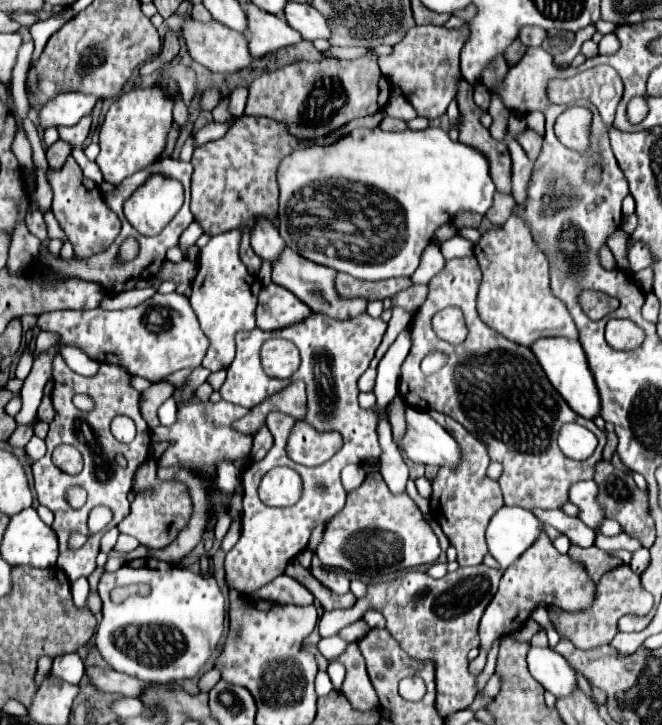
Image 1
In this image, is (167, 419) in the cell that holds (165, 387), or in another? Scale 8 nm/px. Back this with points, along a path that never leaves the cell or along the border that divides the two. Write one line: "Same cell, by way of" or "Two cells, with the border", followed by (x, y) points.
Two cells, with the border (160, 425), (160, 420), (157, 418), (159, 406), (161, 406), (161, 404), (163, 404), (165, 400), (168, 400), (169, 398), (173, 397)

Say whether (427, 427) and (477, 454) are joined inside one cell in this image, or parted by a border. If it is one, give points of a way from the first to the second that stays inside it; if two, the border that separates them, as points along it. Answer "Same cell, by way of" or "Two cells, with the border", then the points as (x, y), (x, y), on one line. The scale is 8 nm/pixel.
Two cells, with the border (428, 411), (431, 418), (447, 430), (447, 432), (450, 432), (451, 436), (455, 437), (455, 440), (462, 448), (462, 464), (455, 469), (444, 468)

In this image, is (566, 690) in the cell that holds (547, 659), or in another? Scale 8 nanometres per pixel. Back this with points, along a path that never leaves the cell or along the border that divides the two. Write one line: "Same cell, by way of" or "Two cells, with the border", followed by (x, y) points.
Same cell, by way of (557, 680)

